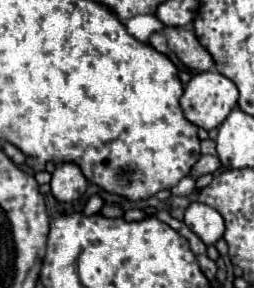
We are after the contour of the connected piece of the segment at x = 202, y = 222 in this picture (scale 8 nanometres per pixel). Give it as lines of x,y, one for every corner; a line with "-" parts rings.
192,202
186,208
184,224
206,244
216,244
224,234
224,218
220,212
208,204

